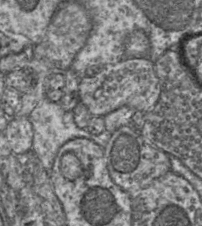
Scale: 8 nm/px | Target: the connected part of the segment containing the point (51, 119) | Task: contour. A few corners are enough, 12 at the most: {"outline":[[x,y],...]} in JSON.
{"outline":[[44,97],[28,116],[32,151],[50,172],[58,150],[84,137],[105,147],[113,132],[80,128]]}

